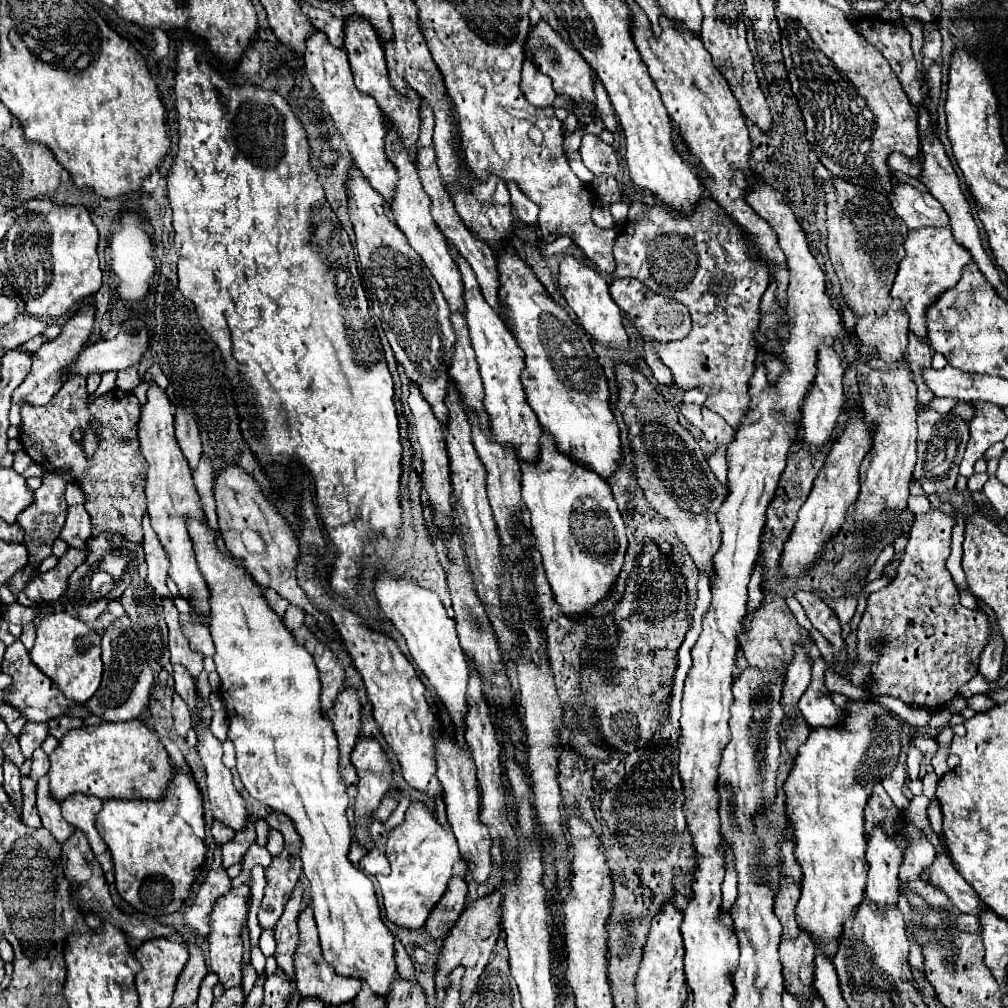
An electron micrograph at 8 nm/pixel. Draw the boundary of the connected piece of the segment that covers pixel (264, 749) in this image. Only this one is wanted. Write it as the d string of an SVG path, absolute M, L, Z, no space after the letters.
M192 522L188 526L192 542L196 542L196 560L204 580L212 590L210 632L214 638L216 654L214 664L222 680L222 698L228 712L228 738L236 748L236 768L248 794L258 802L284 812L302 838L300 860L304 864L304 876L312 886L312 910L320 934L320 946L324 960L336 970L338 976L350 976L366 980L370 990L378 996L388 996L390 984L398 980L394 962L394 936L380 920L380 908L372 880L350 864L348 850L352 842L352 830L346 820L348 794L338 772L338 742L332 730L332 722L320 712L320 680L312 656L284 630L282 618L276 616L266 598L264 588L244 570L236 558L226 558L216 546L216 534L210 526Z

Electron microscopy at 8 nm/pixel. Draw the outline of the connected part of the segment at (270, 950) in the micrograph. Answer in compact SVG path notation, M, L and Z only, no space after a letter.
M272 930L262 932L262 936L260 936L260 950L262 950L262 954L266 958L274 954L274 932Z

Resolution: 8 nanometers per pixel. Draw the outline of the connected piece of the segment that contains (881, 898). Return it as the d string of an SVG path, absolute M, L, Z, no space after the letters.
M876 828L872 838L868 838L866 860L870 864L868 882L866 882L866 900L874 902L880 908L898 904L898 868L902 864L902 854L896 844Z

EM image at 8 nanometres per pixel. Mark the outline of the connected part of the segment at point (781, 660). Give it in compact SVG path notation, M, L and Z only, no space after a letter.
M764 594L762 606L754 612L752 620L748 622L748 628L744 628L740 632L740 648L744 650L744 656L748 660L748 664L752 668L758 670L768 670L768 668L788 668L788 664L792 662L792 654L794 654L794 646L804 646L810 654L812 660L820 658L820 652L816 648L816 644L812 642L812 638L808 636L808 632L796 622L794 614L790 612L788 604L778 596L778 594Z

